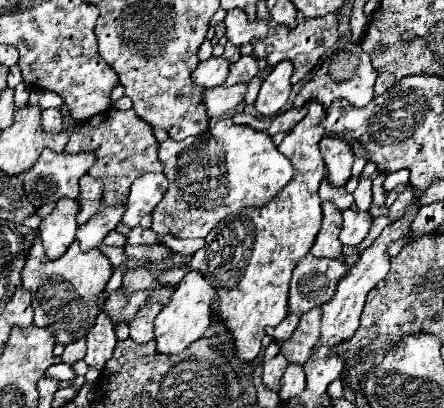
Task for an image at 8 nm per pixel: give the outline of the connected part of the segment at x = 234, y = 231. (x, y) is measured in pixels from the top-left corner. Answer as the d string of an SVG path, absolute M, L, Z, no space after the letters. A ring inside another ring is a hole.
M308 101L304 107L308 109L306 117L278 145L280 153L284 153L292 161L294 177L264 207L260 207L260 209L246 207L246 209L236 211L236 213L228 215L226 219L222 219L206 235L204 247L194 253L192 263L190 263L190 269L196 269L198 273L202 273L204 279L208 279L208 283L216 289L214 309L222 317L222 321L228 325L228 329L232 331L232 337L236 343L236 353L238 353L240 361L256 359L260 353L260 347L262 347L260 341L266 335L264 333L266 325L278 325L288 315L286 305L288 305L288 283L290 283L292 271L298 265L298 261L310 251L310 247L316 239L316 233L320 229L320 221L322 221L320 207L322 205L320 205L320 197L318 197L318 185L322 183L326 171L324 171L324 161L322 161L318 143L324 137L324 127L320 127L320 121L324 119L324 107L316 101Z

